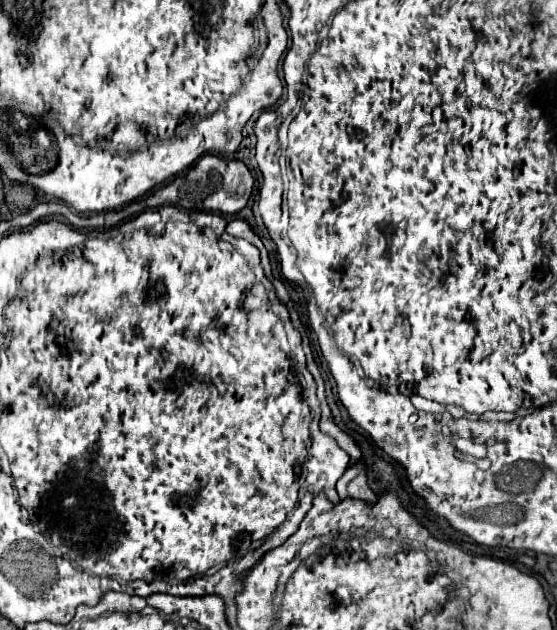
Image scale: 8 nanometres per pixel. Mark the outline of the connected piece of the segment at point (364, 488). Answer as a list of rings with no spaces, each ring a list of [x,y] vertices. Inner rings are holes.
[[[363,463],[349,467],[345,471],[345,475],[337,483],[337,493],[341,499],[361,499],[365,503],[377,501],[377,495],[367,485],[367,473]]]

